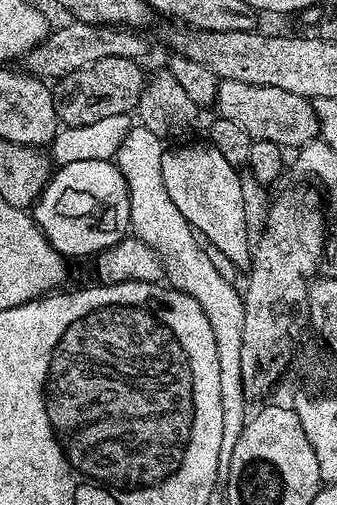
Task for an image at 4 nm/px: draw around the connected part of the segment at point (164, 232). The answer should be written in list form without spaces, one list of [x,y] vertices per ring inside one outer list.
[[[141,124],[133,125],[129,134],[122,140],[114,161],[126,180],[126,188],[130,192],[130,227],[135,237],[144,241],[163,259],[166,282],[173,290],[181,290],[186,296],[194,296],[198,304],[202,304],[202,312],[206,312],[206,320],[210,320],[210,328],[214,331],[214,342],[218,344],[218,366],[222,376],[222,452],[220,465],[227,468],[230,456],[234,456],[234,444],[238,444],[238,436],[242,436],[244,423],[249,417],[249,403],[246,401],[244,385],[242,384],[242,344],[244,343],[244,296],[239,289],[232,287],[232,282],[212,263],[212,258],[200,247],[201,239],[196,230],[187,222],[186,217],[179,212],[177,205],[170,200],[162,178],[162,156],[166,149],[165,139],[159,138]]]

